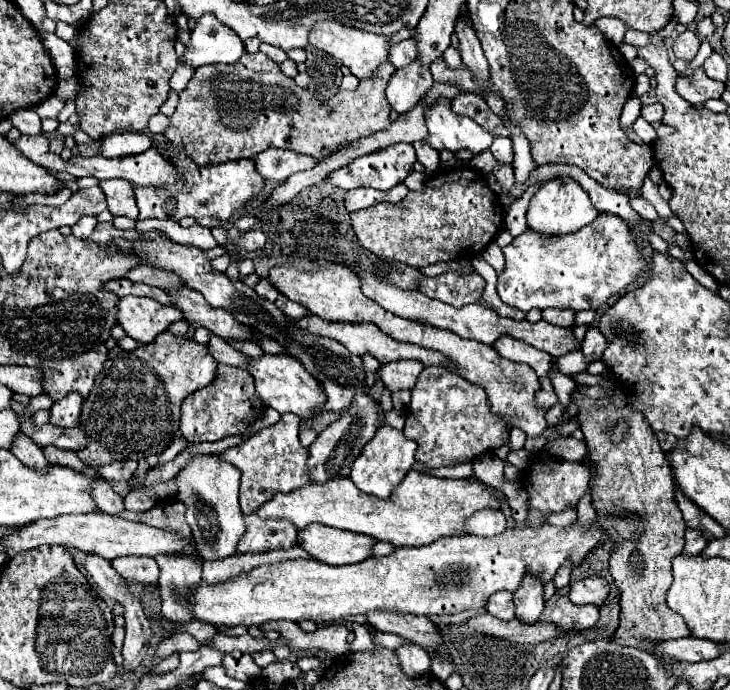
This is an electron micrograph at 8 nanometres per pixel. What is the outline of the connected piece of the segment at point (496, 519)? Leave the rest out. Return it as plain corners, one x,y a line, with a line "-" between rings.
481,510
467,522
467,532
475,536
493,536
497,528
505,528
505,516
501,510

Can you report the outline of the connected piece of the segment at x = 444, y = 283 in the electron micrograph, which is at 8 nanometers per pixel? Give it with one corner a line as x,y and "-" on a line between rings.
447,272
435,278
423,278
419,282
419,290
425,296
453,304
457,308
477,302
481,298
483,288
485,288
485,280
475,272
473,274

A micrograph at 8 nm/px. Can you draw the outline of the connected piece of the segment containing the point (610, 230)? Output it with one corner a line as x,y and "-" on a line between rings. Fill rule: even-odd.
599,214
593,224
583,226
575,234
565,234
557,238
545,238
533,230
527,230
521,236
513,238
513,242
505,248
505,262
505,270
499,272
497,294
505,304
523,312
529,312
531,308
599,308
603,302
617,296
627,284
631,284
643,270
647,270
647,264
641,260
641,254
637,252
635,238
629,232
627,222
615,214

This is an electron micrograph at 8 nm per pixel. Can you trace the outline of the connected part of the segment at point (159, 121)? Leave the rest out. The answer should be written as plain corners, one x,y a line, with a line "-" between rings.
157,114
155,118
151,118
149,120
149,132
153,132
153,134
163,134
165,130
167,130
167,126
169,126
169,118
167,116
163,116
163,114

